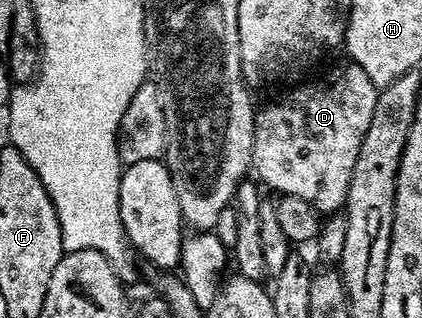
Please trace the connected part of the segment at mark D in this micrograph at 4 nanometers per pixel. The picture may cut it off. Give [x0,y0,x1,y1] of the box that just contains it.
[251,62,378,213]

